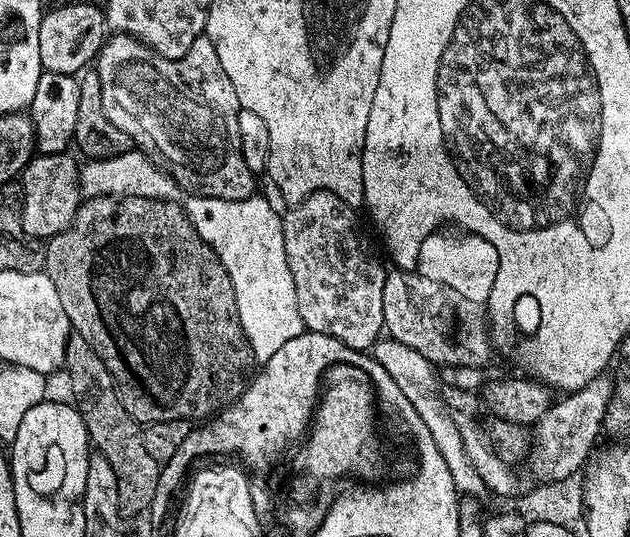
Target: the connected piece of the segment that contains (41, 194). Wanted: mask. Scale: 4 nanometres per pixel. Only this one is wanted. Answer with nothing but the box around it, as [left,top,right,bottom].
[20,152,80,239]

